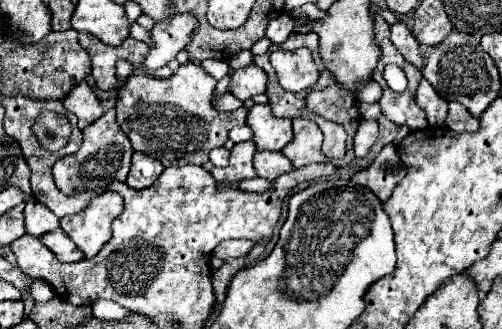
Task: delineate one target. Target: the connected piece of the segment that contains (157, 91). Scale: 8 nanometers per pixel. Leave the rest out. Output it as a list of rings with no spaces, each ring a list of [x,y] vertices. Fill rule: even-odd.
[[[197,64],[179,66],[179,70],[167,78],[157,80],[153,76],[131,76],[117,92],[117,122],[133,144],[133,150],[157,158],[167,166],[205,164],[209,150],[223,146],[229,138],[229,130],[247,124],[249,110],[245,106],[233,114],[219,114],[211,106],[215,92],[215,80]]]

